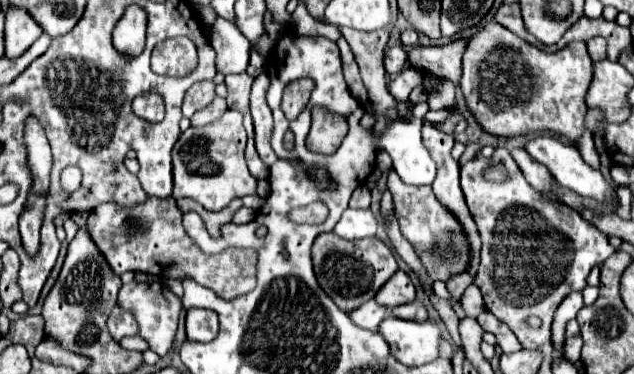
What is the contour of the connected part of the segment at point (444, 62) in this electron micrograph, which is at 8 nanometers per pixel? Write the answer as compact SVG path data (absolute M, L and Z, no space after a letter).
M452 41L448 45L414 47L408 53L408 61L422 73L432 73L436 77L460 83L462 77L462 53L468 45L466 41Z

